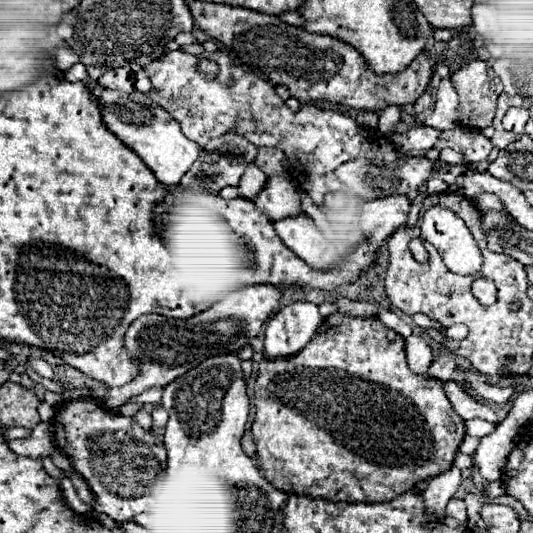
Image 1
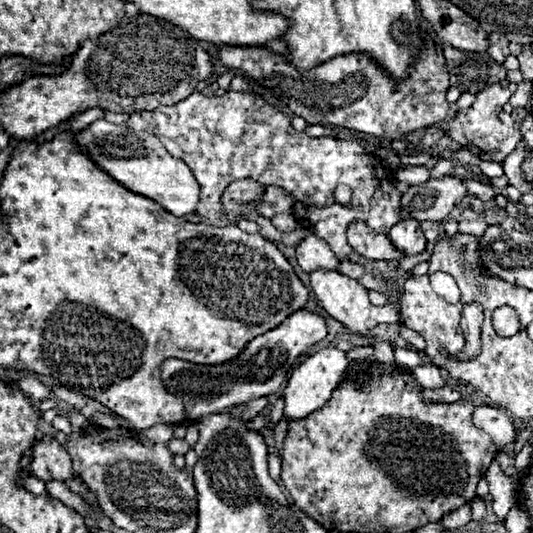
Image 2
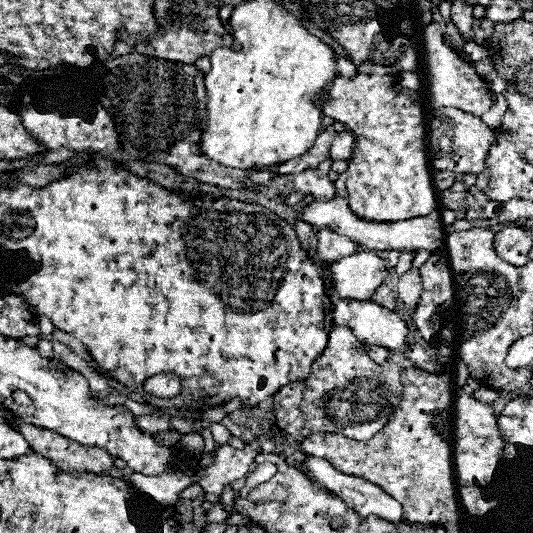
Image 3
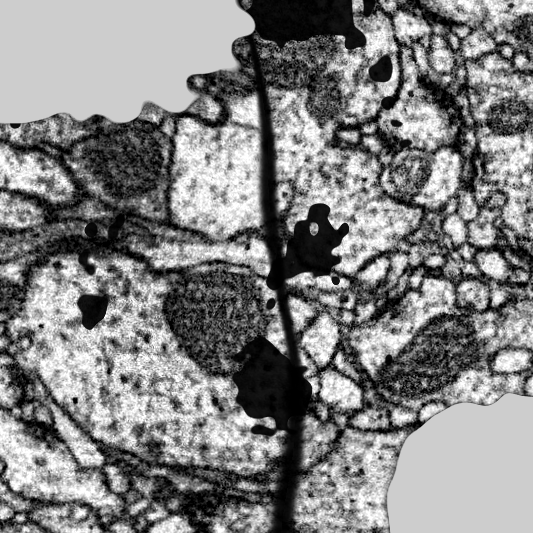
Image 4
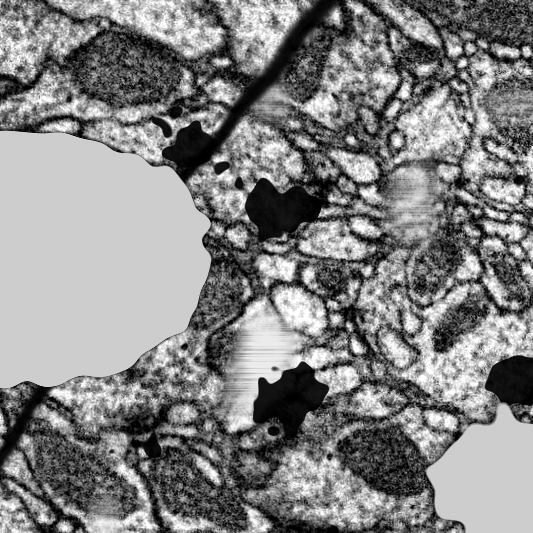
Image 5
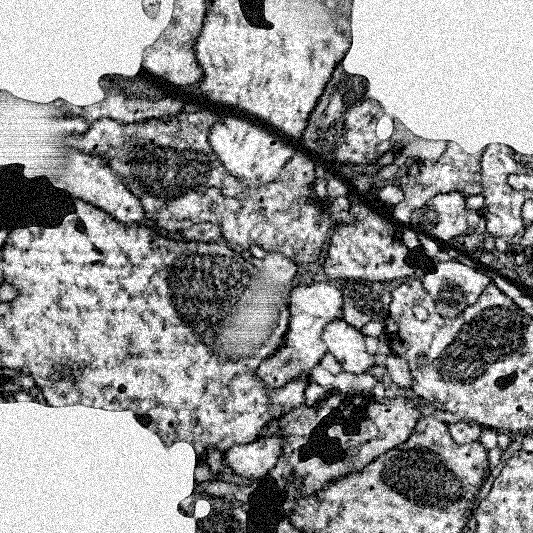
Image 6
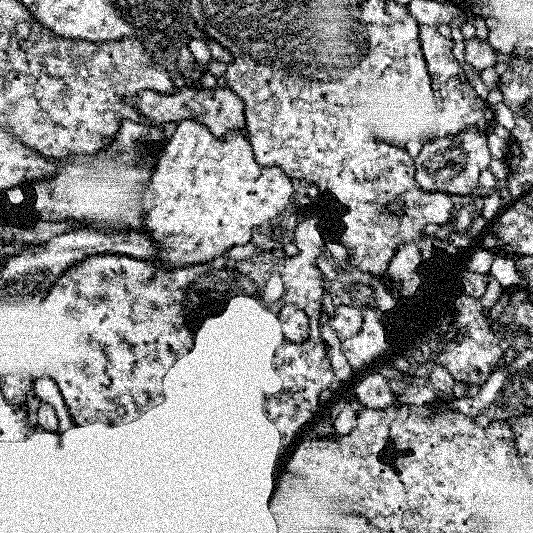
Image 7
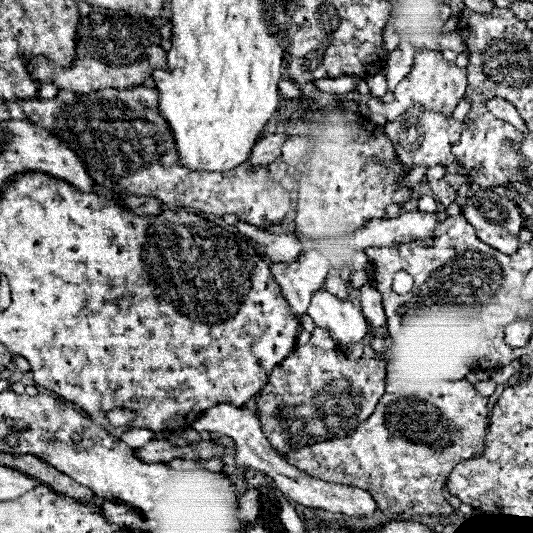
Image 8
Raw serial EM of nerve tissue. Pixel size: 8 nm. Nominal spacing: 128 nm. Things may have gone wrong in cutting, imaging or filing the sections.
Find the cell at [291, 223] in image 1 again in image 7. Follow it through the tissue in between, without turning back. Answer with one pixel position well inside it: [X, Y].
[371, 389]

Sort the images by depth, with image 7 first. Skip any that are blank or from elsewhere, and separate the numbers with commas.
7, 4, 3, 8, 6, 5, 2, 1

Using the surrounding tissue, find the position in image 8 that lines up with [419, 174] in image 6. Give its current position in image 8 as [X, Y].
[393, 100]

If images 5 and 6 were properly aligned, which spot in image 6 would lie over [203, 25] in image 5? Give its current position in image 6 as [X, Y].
[196, 55]

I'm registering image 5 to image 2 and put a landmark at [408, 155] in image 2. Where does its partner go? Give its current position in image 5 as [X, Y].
[358, 152]

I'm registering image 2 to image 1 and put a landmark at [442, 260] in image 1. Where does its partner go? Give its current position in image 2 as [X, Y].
[463, 289]

